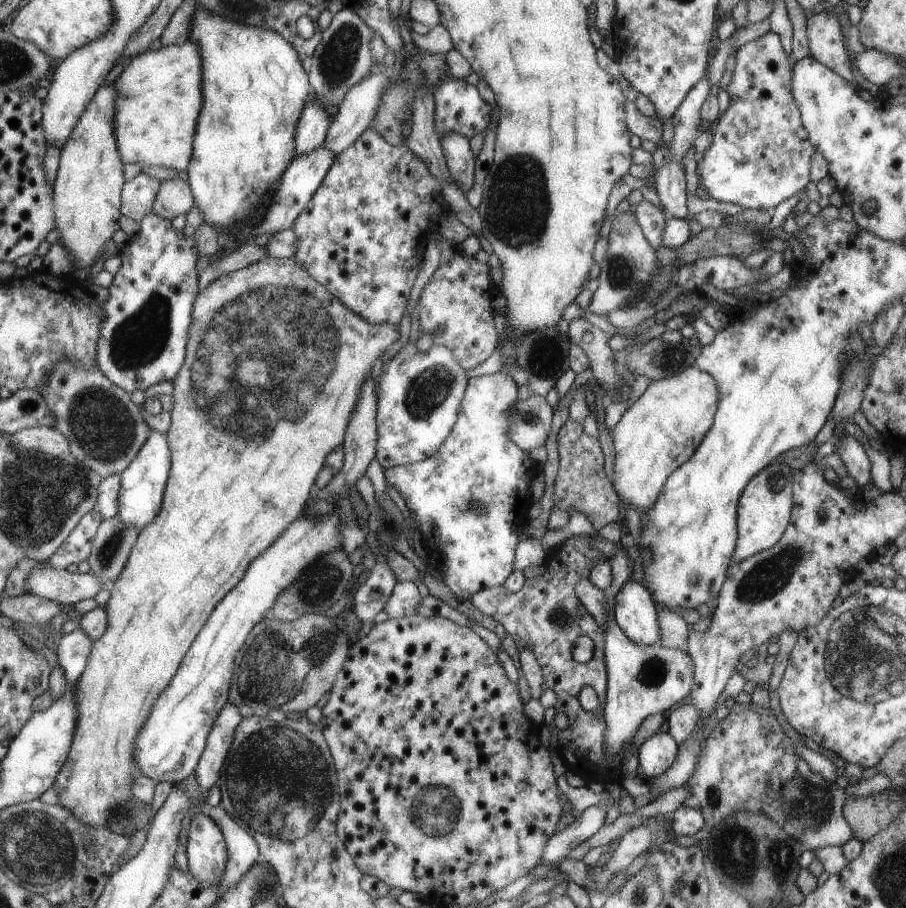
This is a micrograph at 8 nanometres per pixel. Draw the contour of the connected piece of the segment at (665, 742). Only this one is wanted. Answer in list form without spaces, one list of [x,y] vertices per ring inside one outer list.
[[[654,733],[637,750],[638,774],[650,781],[673,764],[678,744],[669,733]]]

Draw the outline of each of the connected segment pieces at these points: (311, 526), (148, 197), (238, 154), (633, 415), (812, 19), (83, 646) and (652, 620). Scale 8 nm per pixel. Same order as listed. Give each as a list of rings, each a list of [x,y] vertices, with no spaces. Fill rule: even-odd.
[[[336,508],[317,518],[300,514],[261,555],[257,556],[247,566],[242,578],[231,588],[218,606],[211,611],[205,626],[198,632],[194,642],[190,644],[181,666],[178,667],[177,674],[170,680],[161,695],[154,700],[149,718],[135,737],[134,761],[138,765],[141,775],[151,779],[155,784],[165,780],[165,782],[170,782],[173,785],[197,770],[198,760],[205,748],[206,736],[209,734],[211,727],[214,726],[214,720],[217,718],[219,711],[229,700],[229,678],[231,678],[233,660],[235,660],[237,650],[240,646],[243,646],[243,642],[245,642],[247,634],[251,632],[251,628],[265,616],[266,609],[274,606],[275,599],[306,570],[309,564],[318,559],[319,555],[340,548],[341,531],[340,514]]]
[[[140,173],[124,184],[122,190],[122,213],[131,220],[140,221],[152,212],[155,195],[161,182]]]
[[[197,5],[197,8],[194,10],[193,19],[190,20],[190,32],[188,36],[192,41],[197,41],[201,54],[202,108],[197,118],[196,130],[194,131],[194,150],[183,176],[190,185],[191,192],[194,195],[194,204],[200,210],[204,218],[203,221],[212,227],[219,225],[221,229],[229,228],[235,222],[243,222],[247,218],[247,214],[251,214],[255,210],[255,206],[259,204],[259,198],[267,192],[269,182],[273,182],[279,174],[282,174],[289,166],[291,159],[294,158],[294,132],[296,131],[297,122],[301,116],[301,112],[305,108],[305,104],[308,99],[311,99],[310,87],[307,83],[307,74],[301,68],[295,50],[274,30],[265,27],[237,24],[235,21],[208,11],[203,5]]]
[[[694,365],[679,374],[651,381],[611,431],[615,454],[612,483],[619,498],[631,502],[639,512],[653,506],[667,478],[694,454],[710,430],[718,400],[714,377]]]
[[[835,8],[822,9],[806,17],[806,37],[810,55],[837,76],[853,82],[849,58],[845,54]]]
[[[78,626],[72,632],[63,635],[57,646],[57,660],[64,668],[69,683],[77,683],[85,672],[94,640]]]
[[[629,578],[614,594],[613,619],[629,640],[639,646],[659,640],[655,604],[649,590]]]

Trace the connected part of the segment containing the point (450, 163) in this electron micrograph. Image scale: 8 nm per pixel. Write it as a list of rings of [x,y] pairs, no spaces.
[[[449,131],[440,140],[449,178],[466,192],[473,184],[473,162],[475,155],[469,147],[468,138],[458,132]]]

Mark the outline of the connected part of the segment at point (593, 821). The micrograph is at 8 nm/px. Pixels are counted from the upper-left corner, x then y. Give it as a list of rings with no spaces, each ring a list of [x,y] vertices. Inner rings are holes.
[[[591,805],[583,810],[575,820],[562,831],[550,836],[549,842],[543,847],[542,858],[539,863],[549,866],[559,864],[566,854],[586,838],[595,834],[604,824],[605,810],[599,805]]]

